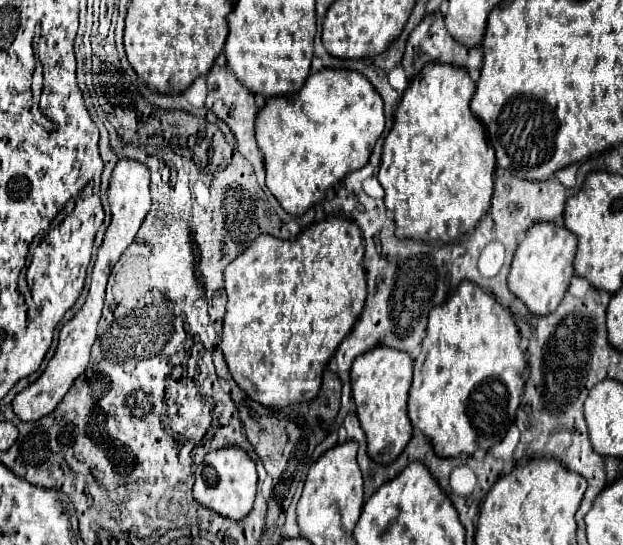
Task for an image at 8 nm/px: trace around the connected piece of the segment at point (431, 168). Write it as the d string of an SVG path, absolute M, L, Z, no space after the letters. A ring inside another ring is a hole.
M428 63L404 91L394 127L384 139L382 163L378 169L378 181L386 191L384 203L386 209L394 213L394 233L398 239L450 243L472 231L482 215L490 209L496 155L494 147L488 145L484 125L470 111L474 91L476 85L466 75L466 69L450 67L446 63Z

